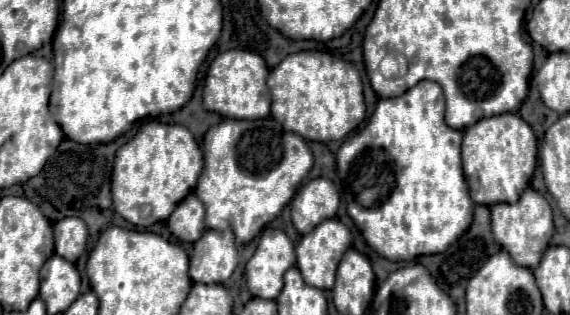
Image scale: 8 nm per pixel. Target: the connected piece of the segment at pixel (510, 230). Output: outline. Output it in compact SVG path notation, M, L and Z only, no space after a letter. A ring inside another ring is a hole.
M526 190L522 194L522 198L518 200L518 204L494 204L490 208L492 212L492 234L494 240L508 250L508 254L514 258L514 262L518 262L518 266L526 266L526 268L536 268L544 250L550 244L552 232L554 232L554 224L552 224L552 208L548 204L548 200L534 192L534 190Z

